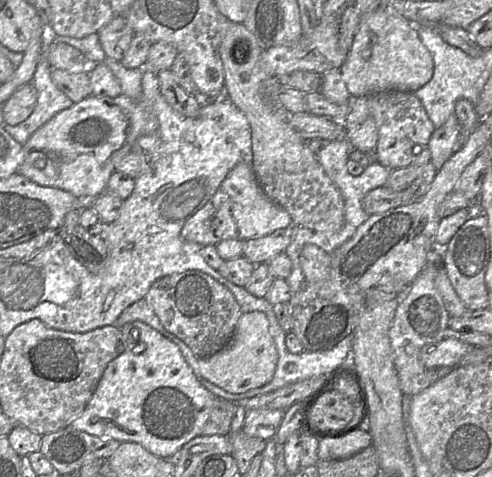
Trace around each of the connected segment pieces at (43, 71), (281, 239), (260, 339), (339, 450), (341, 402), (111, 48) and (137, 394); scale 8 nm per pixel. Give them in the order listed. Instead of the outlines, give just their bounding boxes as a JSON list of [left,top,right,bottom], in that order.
[[2,50,74,145],[243,228,291,265],[198,311,278,394],[317,429,371,461],[307,389,353,433],[97,16,135,62],[69,321,215,459]]

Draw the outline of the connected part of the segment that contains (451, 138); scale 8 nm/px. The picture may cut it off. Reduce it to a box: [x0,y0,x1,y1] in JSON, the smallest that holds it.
[428,115,461,171]

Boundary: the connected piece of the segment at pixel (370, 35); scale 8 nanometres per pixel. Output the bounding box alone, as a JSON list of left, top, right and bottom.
[340,7,433,98]

